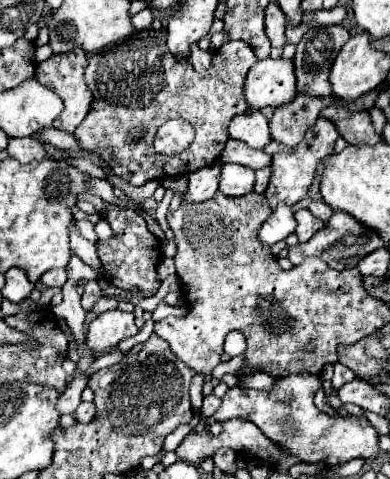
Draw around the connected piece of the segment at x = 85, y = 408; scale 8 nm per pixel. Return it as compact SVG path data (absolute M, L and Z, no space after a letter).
M82 402L82 404L78 406L78 410L74 412L74 416L76 416L78 422L92 422L92 418L96 416L96 406L94 406L94 402Z

